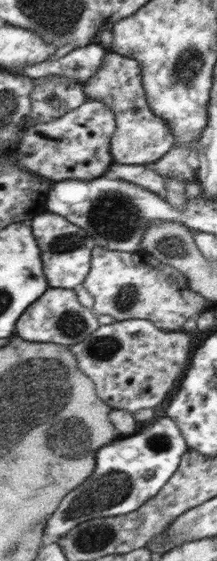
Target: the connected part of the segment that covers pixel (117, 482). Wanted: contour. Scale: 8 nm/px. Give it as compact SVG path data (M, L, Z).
M158 415L150 426L142 425L134 436L126 436L120 442L104 446L98 450L95 472L82 485L69 492L51 516L43 534L43 545L56 543L84 521L119 517L142 508L174 476L174 472L180 468L182 456L188 451L187 439L179 425L174 419L163 415Z

